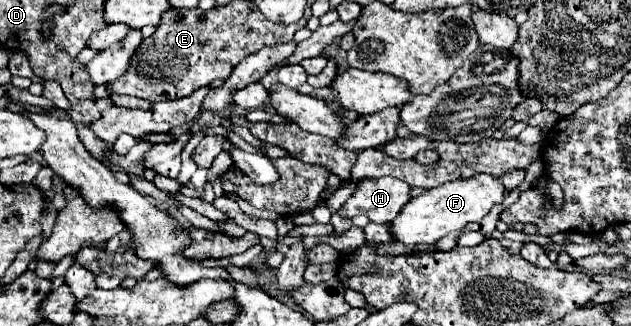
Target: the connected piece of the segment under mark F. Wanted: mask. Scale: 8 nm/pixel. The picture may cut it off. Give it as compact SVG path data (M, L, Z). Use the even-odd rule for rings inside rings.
M477 174L473 178L461 178L431 188L421 196L405 204L403 212L393 220L391 234L403 244L435 244L449 232L463 230L471 222L479 222L495 204L505 200L505 186L501 178L489 174Z

